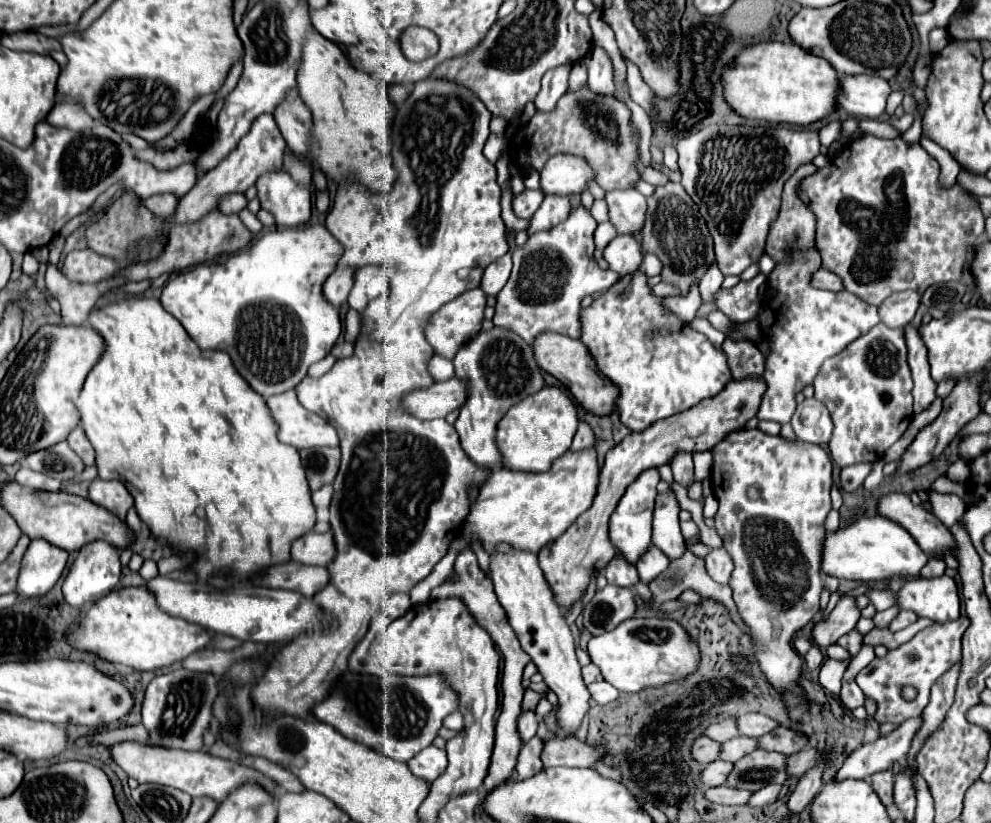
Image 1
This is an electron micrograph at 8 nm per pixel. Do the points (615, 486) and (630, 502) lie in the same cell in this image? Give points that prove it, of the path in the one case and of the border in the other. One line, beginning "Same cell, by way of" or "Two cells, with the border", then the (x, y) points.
Two cells, with the border (617, 555), (609, 537), (608, 526), (611, 515), (616, 509), (617, 503), (625, 494), (627, 487), (643, 471), (657, 468)

